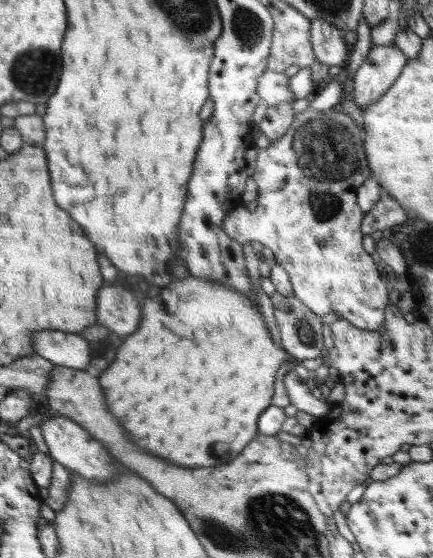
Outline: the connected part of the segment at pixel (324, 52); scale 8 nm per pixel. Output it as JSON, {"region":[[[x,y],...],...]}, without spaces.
{"region":[[[315,19],[311,21],[310,41],[311,49],[315,53],[315,60],[329,66],[343,66],[349,58],[344,32],[337,26]]]}

